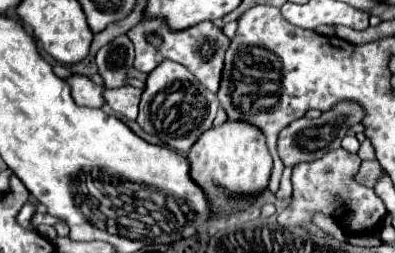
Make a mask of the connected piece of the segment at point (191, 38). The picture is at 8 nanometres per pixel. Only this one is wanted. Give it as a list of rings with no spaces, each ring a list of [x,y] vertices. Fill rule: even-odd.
[[[142,20],[140,24],[136,24],[126,34],[136,48],[136,60],[134,60],[136,70],[148,74],[160,62],[172,60],[172,62],[180,62],[182,66],[186,66],[208,90],[212,90],[212,92],[218,90],[220,74],[222,74],[222,66],[224,66],[224,52],[230,46],[230,38],[220,28],[216,28],[212,22],[202,22],[202,24],[198,24],[194,28],[188,28],[188,30],[170,32],[160,20]],[[152,34],[160,36],[160,40],[162,40],[160,46],[150,46],[148,36],[152,36]]]

